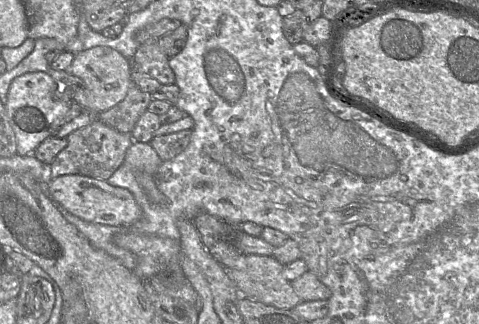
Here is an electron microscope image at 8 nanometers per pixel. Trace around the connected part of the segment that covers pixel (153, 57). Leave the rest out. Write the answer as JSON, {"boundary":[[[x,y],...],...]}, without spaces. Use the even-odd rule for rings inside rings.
{"boundary":[[[158,40],[140,45],[133,60],[136,70],[158,80],[162,85],[175,84],[175,73],[169,65],[169,57],[161,50]]]}

